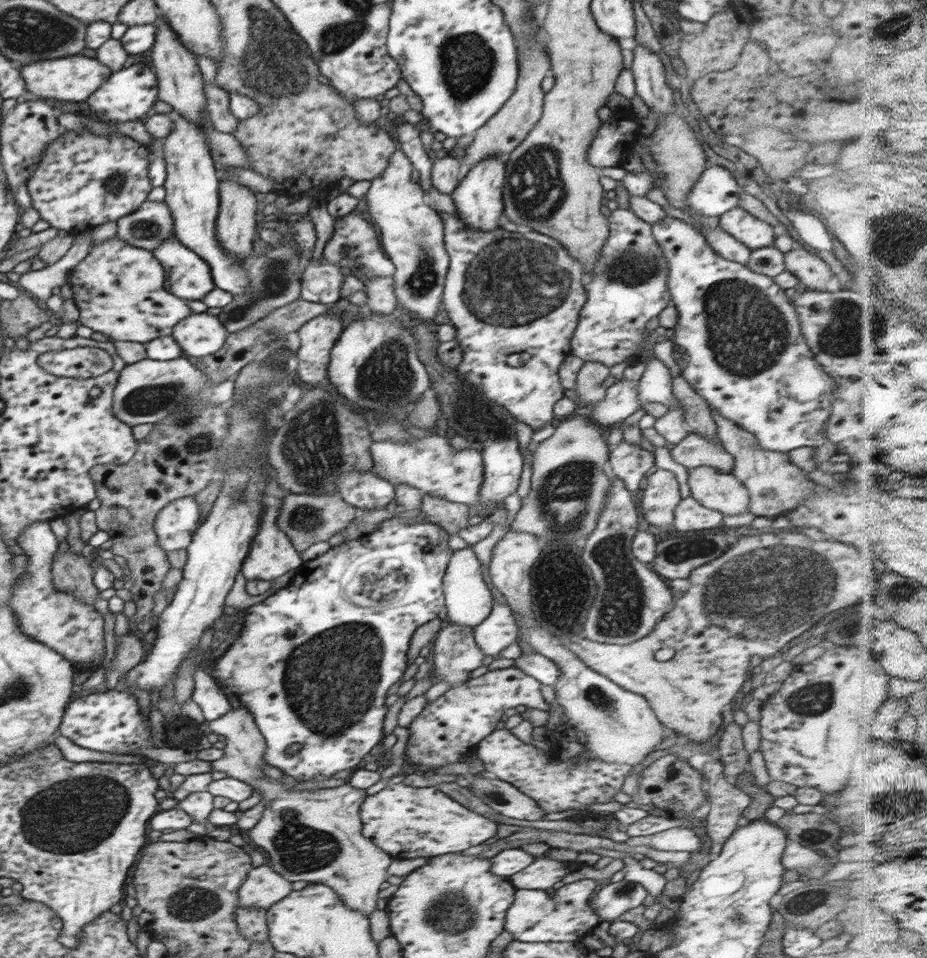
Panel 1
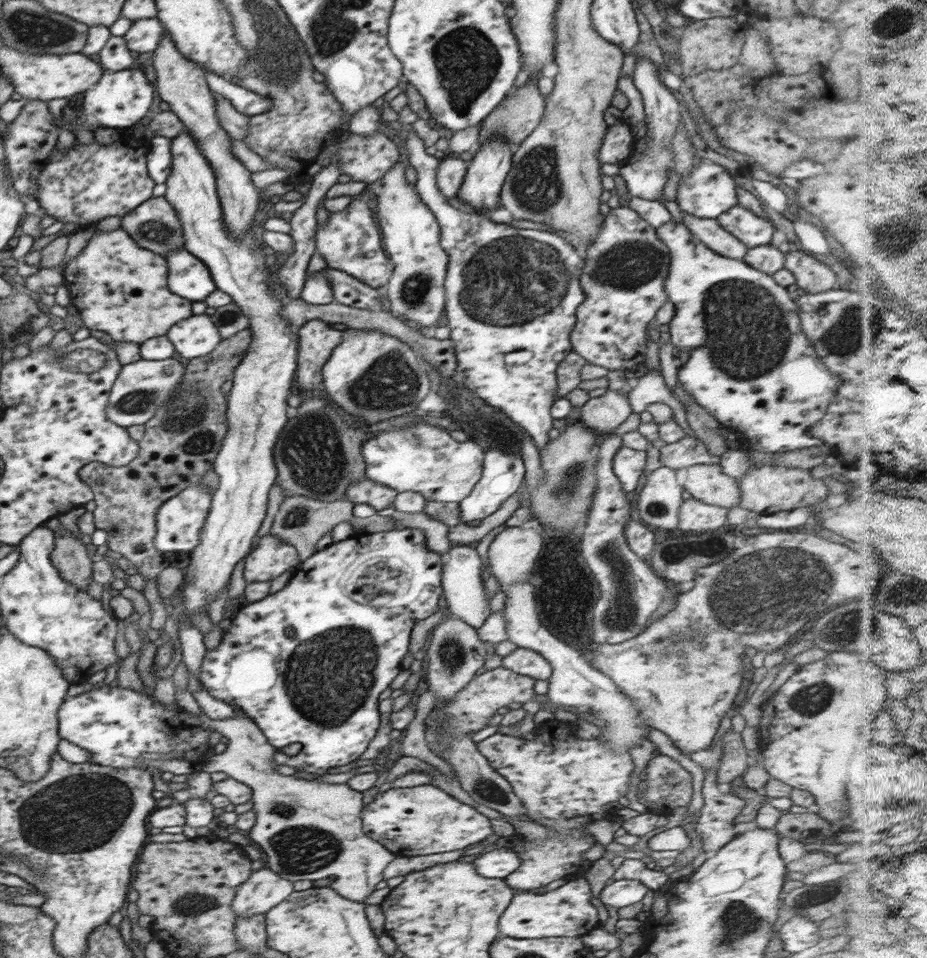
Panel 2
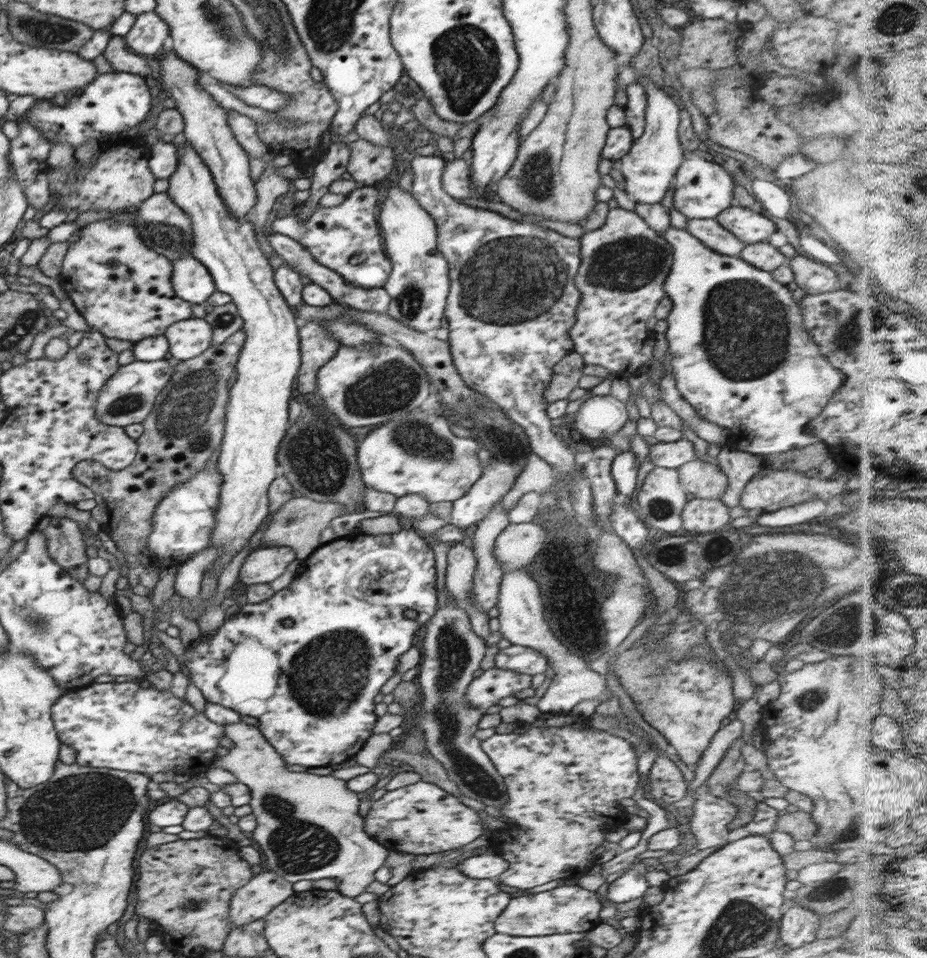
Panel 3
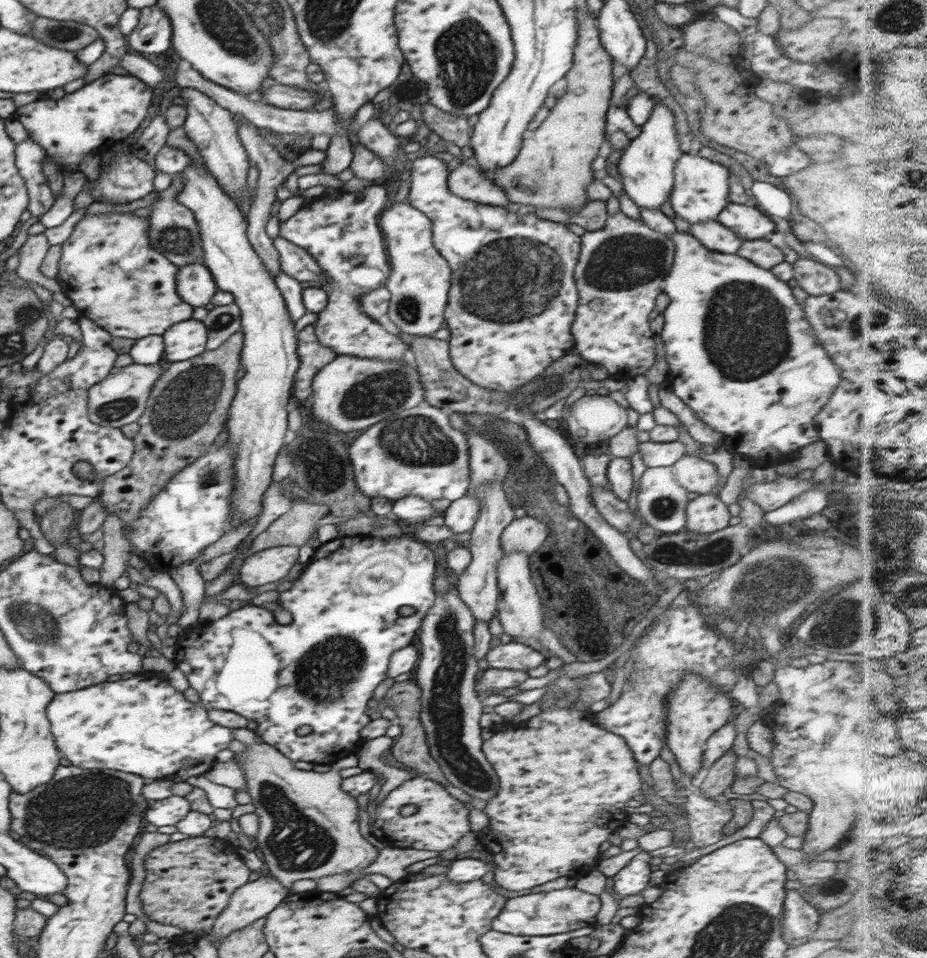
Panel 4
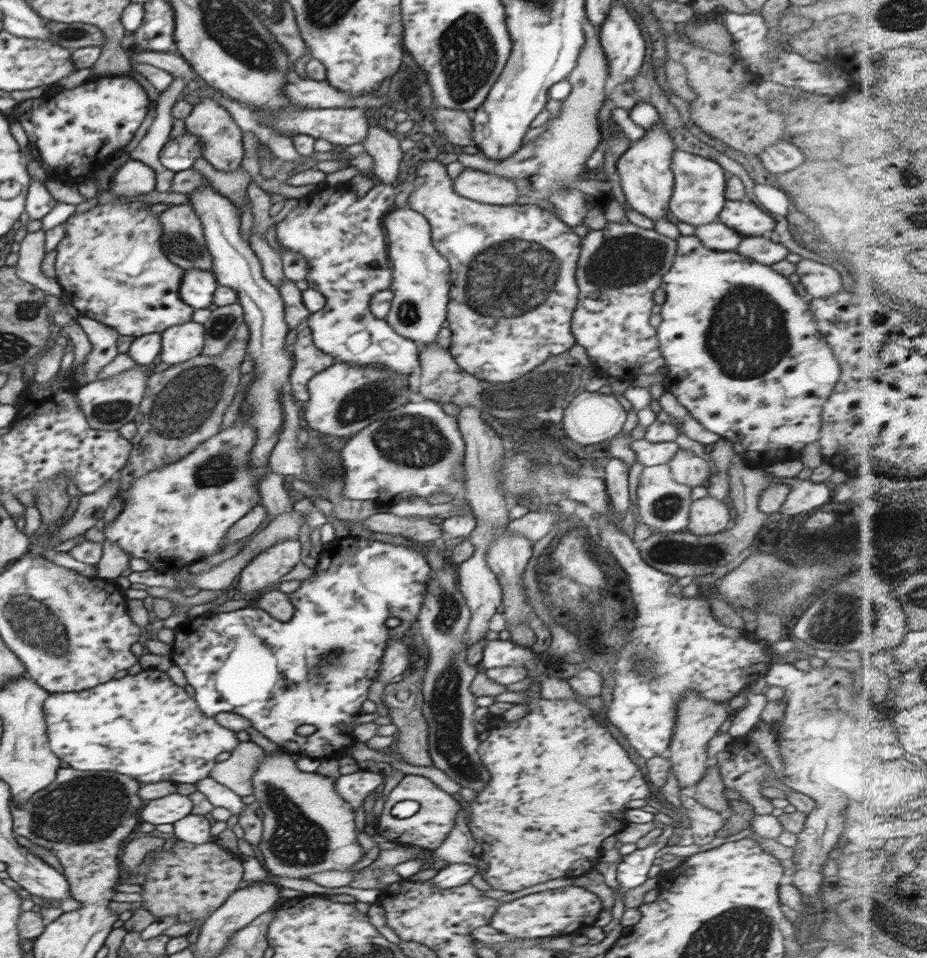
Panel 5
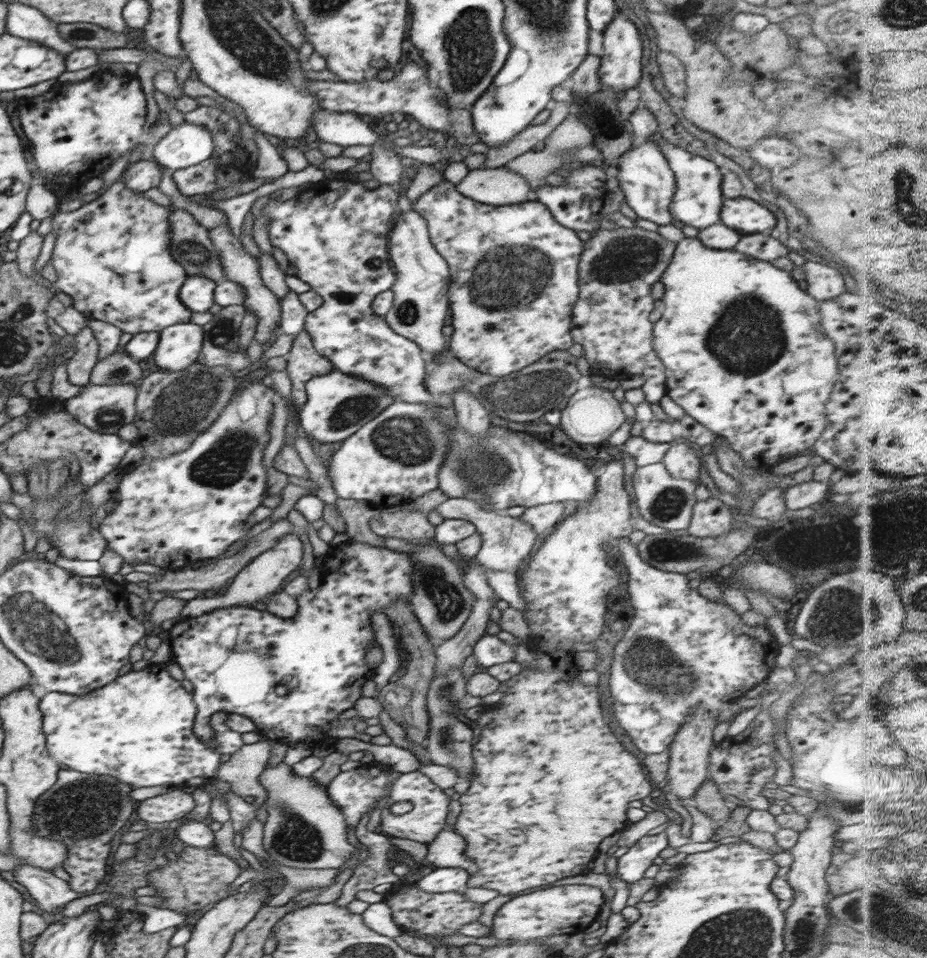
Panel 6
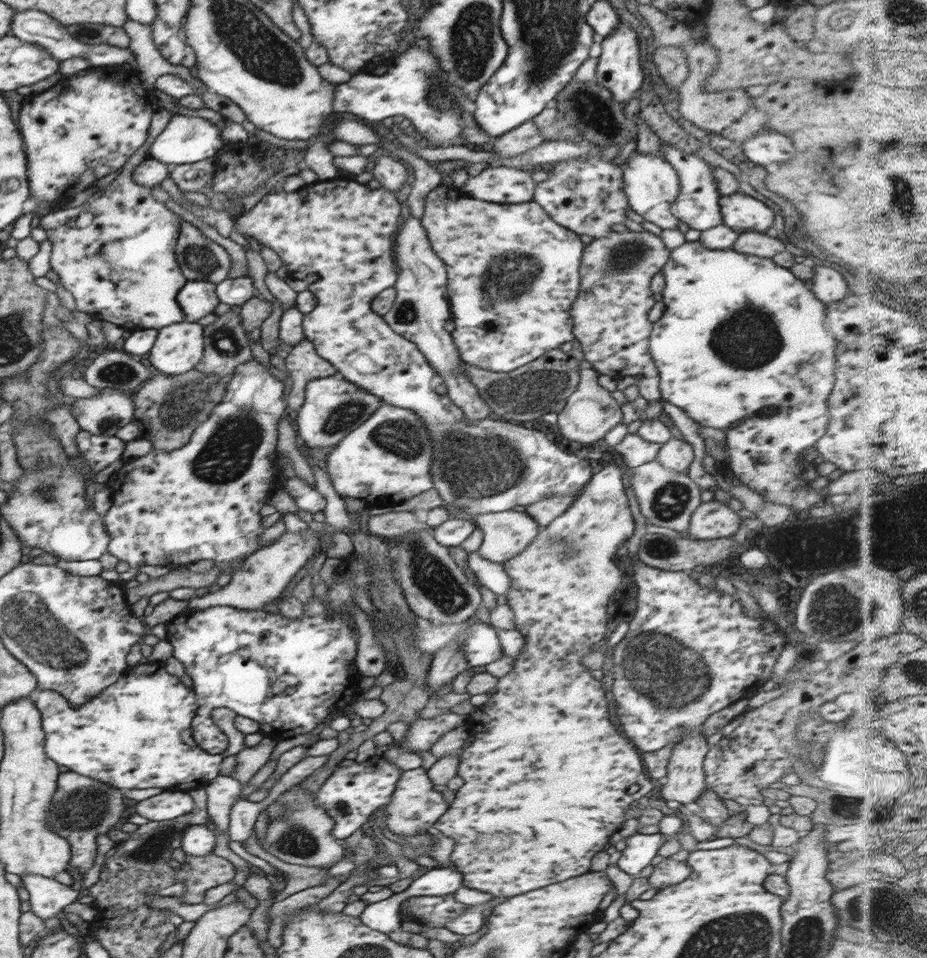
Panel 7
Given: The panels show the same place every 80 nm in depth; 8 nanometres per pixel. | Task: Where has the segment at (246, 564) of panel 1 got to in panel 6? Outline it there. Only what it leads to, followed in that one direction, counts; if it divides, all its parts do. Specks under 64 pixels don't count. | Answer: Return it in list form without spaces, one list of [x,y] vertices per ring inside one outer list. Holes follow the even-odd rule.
[[[297,534],[282,535],[282,538],[262,554],[256,555],[228,584],[222,595],[216,597],[198,596],[185,603],[180,614],[181,618],[198,617],[212,610],[226,607],[244,607],[254,602],[264,600],[266,596],[273,595],[280,586],[286,584],[286,578],[301,566],[302,546],[304,542]]]

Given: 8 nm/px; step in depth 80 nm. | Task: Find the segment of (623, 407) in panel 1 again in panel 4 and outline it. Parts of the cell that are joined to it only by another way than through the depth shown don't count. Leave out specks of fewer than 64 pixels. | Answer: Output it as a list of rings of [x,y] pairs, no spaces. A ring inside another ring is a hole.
[[[584,396],[570,406],[570,411],[566,414],[566,420],[562,421],[560,428],[566,430],[568,436],[574,440],[580,440],[582,444],[596,446],[597,443],[612,438],[627,427],[627,409],[622,408],[610,396]]]

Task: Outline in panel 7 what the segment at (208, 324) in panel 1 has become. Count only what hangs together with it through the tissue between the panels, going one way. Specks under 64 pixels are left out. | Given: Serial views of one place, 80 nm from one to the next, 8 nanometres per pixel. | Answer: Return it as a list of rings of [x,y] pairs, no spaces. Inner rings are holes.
[[[184,320],[161,328],[149,354],[152,366],[165,375],[191,371],[204,354],[203,326]]]

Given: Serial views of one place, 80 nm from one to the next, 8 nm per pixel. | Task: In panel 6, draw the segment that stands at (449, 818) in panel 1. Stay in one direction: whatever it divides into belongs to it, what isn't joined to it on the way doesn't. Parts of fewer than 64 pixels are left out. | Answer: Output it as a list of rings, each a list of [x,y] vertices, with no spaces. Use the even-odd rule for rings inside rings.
[[[419,770],[402,773],[392,785],[385,807],[381,810],[382,833],[388,837],[408,838],[428,845],[445,829],[450,803],[451,797]],[[404,800],[414,805],[412,810],[404,815],[390,813],[393,804]]]

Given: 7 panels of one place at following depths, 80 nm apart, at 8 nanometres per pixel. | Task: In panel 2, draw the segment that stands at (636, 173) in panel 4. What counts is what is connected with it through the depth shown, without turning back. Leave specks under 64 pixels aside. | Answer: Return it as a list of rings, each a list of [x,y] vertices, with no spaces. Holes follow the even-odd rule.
[[[646,58],[637,59],[632,82],[636,85],[636,88],[640,91],[643,98],[645,117],[649,120],[647,124],[647,132],[650,132],[650,143],[648,143],[646,151],[643,151],[639,156],[630,156],[629,164],[620,168],[620,174],[626,182],[626,188],[628,189],[628,196],[630,198],[636,197],[642,200],[658,201],[658,198],[663,194],[662,190],[664,184],[668,182],[668,172],[673,170],[673,156],[675,154],[673,154],[671,148],[674,147],[674,143],[672,143],[674,142],[674,136],[678,129],[681,128],[681,116],[680,111],[678,111],[680,103],[678,103],[678,100],[674,97],[673,92],[670,92],[670,89],[658,77],[658,69],[653,60]]]

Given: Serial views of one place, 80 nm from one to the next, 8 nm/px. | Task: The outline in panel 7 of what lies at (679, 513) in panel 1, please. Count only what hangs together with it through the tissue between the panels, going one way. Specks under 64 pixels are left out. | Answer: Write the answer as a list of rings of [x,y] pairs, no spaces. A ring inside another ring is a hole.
[[[713,499],[700,503],[692,513],[686,535],[693,540],[722,539],[734,536],[743,519],[727,503]]]

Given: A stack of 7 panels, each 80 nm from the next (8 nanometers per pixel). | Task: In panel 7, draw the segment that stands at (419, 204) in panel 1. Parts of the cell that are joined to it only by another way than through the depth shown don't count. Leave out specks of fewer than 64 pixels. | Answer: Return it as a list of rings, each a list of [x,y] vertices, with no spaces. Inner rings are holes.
[[[412,215],[404,219],[395,236],[395,246],[393,256],[395,264],[400,268],[393,286],[396,298],[383,319],[392,330],[417,344],[418,350],[426,357],[435,372],[448,384],[448,399],[458,406],[458,409],[462,409],[468,421],[476,423],[490,418],[490,406],[486,405],[478,388],[472,385],[472,381],[461,373],[461,366],[465,363],[458,354],[451,333],[444,329],[446,322],[452,318],[447,299],[447,266],[432,248],[421,219]]]

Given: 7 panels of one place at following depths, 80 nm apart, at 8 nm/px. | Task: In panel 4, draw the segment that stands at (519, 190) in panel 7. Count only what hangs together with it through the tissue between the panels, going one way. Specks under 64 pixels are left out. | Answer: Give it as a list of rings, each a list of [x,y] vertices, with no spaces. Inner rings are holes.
[[[463,161],[455,170],[449,171],[447,185],[452,194],[463,200],[492,206],[510,203],[506,190],[498,186],[492,177],[481,172],[473,162]]]

